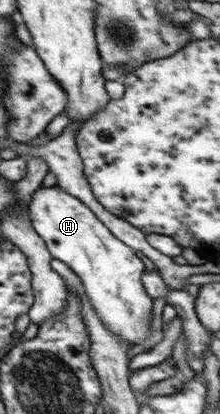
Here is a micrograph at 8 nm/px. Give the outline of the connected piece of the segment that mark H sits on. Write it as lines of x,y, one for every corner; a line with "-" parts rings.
57,185
47,188
40,186
33,194
28,210
33,229
43,238
51,257
66,263
81,278
85,294
104,326
130,345
145,343
151,335
149,323
153,313
153,300
147,295
142,282
145,263
135,254
135,250
113,236
82,201
65,193

